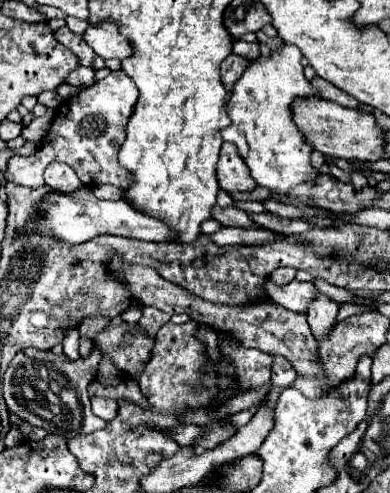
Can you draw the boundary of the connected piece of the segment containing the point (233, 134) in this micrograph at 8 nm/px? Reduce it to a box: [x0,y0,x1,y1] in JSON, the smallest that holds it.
[222,46,340,228]

